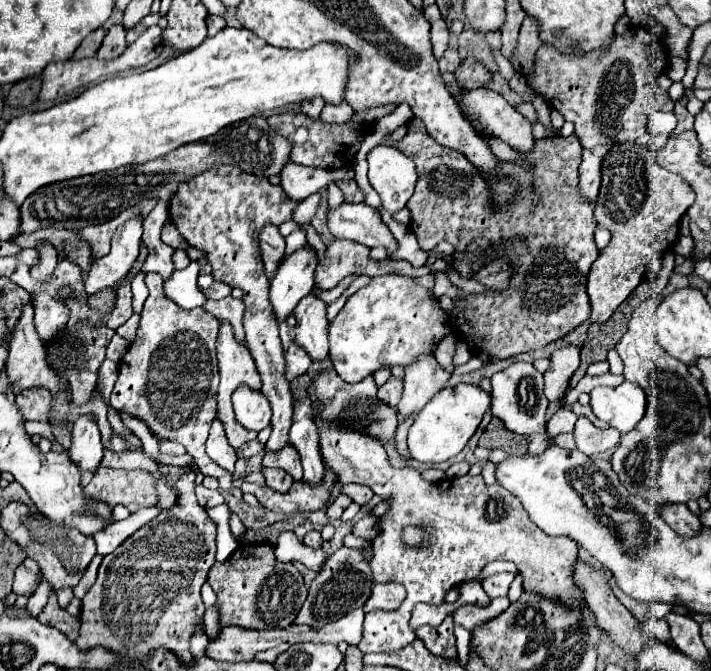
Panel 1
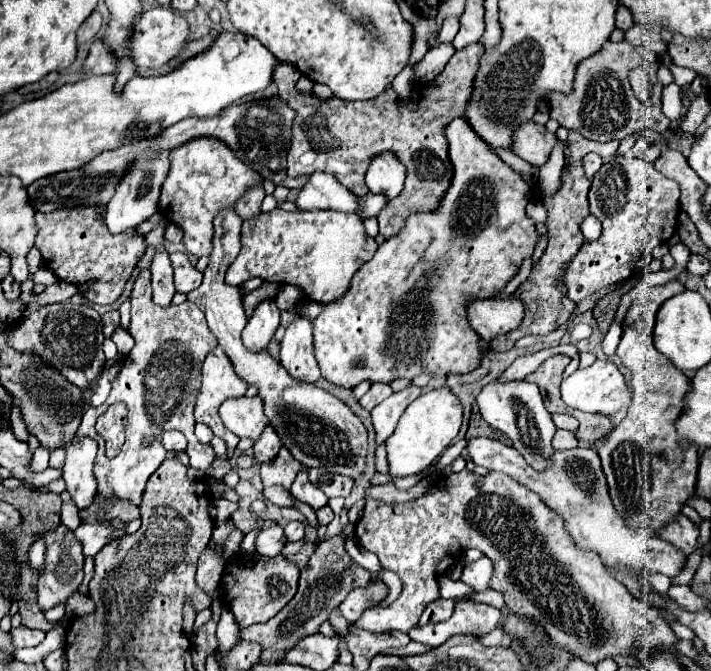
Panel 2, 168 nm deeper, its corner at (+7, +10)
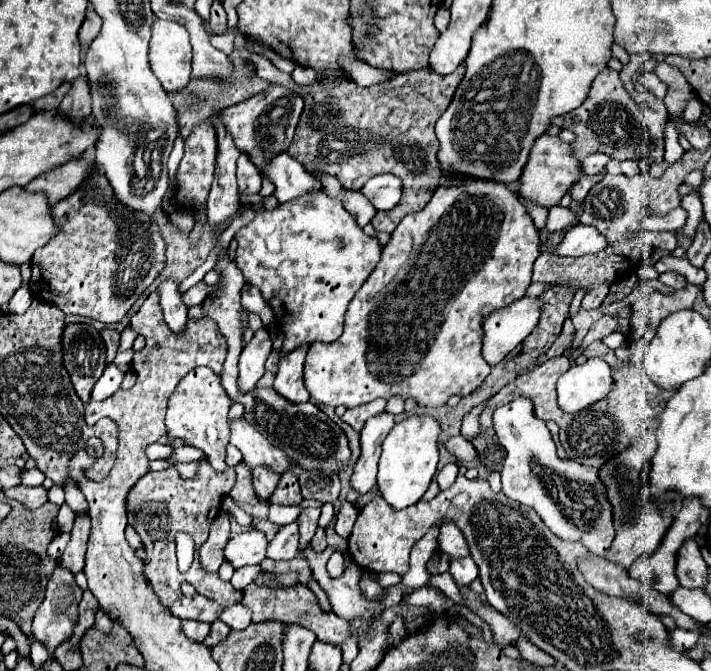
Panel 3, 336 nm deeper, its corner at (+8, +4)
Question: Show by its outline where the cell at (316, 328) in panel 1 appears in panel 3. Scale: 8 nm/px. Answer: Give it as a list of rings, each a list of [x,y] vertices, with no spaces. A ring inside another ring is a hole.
[[[298,346],[292,352],[284,354],[278,364],[278,374],[274,380],[274,388],[278,394],[288,398],[290,402],[308,402],[310,394],[304,386],[304,358],[308,346]]]

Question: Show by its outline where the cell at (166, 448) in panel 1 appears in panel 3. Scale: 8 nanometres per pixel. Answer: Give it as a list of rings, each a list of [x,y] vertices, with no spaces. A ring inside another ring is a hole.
[[[152,442],[152,444],[146,446],[146,456],[150,458],[150,460],[156,460],[156,458],[168,458],[172,452],[174,452],[172,446],[160,444],[160,442]]]

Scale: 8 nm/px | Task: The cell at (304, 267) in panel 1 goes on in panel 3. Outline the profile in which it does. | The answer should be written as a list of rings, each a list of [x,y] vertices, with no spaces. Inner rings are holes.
[[[266,328],[256,330],[254,338],[244,346],[244,350],[240,354],[238,386],[242,392],[252,390],[256,386],[256,382],[262,378],[264,362],[266,362],[270,350],[272,350],[272,338],[270,338],[268,330]]]

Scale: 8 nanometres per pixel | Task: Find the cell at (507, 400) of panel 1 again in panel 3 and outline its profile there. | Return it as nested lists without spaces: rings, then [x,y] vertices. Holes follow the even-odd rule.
[[[518,398],[500,406],[494,412],[494,430],[500,444],[506,448],[506,460],[500,472],[502,492],[520,504],[532,506],[558,538],[584,542],[592,554],[606,558],[614,540],[614,528],[612,508],[604,484],[598,480],[598,470],[558,458],[552,434],[546,422],[534,416],[530,398]]]

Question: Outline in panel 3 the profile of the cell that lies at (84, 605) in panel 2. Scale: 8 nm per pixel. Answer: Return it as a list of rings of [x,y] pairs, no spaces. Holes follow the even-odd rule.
[[[98,606],[96,608],[96,622],[94,622],[94,626],[100,630],[100,632],[110,632],[110,628],[112,628],[112,620],[106,616],[106,612]]]

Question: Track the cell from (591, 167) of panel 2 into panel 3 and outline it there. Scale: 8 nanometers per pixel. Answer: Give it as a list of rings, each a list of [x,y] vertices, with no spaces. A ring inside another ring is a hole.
[[[592,154],[580,164],[580,168],[584,174],[598,174],[606,164],[608,164],[606,154]]]

